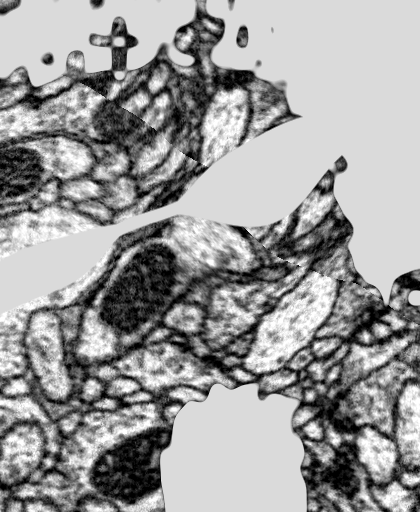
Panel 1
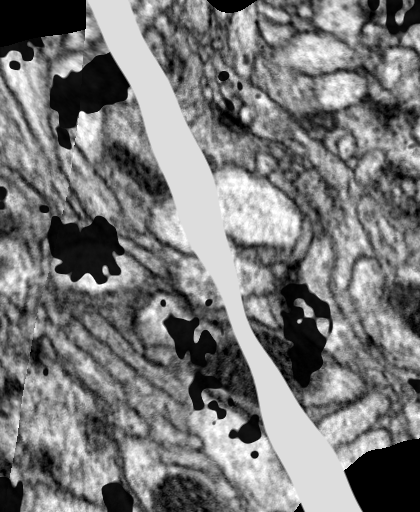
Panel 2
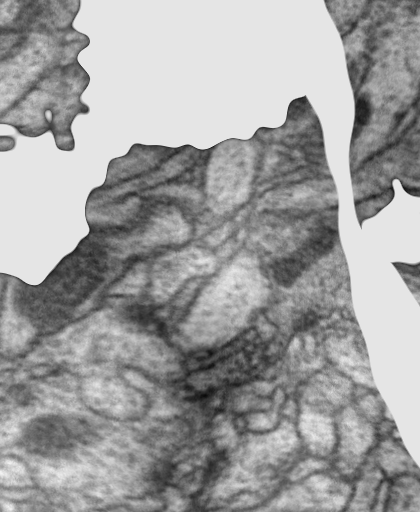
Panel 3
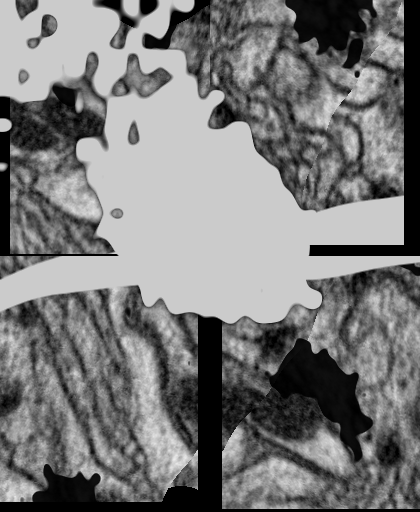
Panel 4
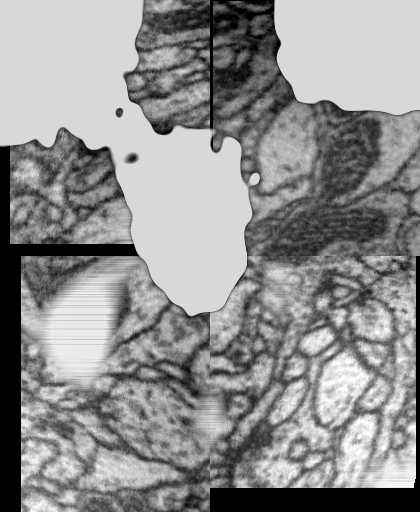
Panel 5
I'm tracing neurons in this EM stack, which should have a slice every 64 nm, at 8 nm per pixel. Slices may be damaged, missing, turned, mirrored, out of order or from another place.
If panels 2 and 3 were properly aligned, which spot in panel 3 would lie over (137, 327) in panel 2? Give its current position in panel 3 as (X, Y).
(165, 199)

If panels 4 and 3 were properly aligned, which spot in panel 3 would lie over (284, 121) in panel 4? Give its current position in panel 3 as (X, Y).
(301, 375)

